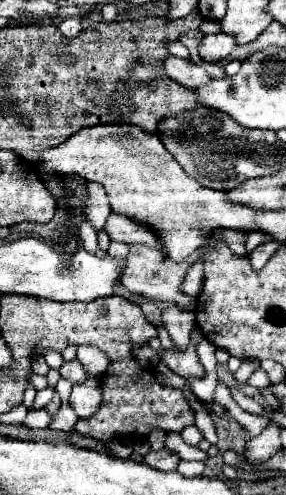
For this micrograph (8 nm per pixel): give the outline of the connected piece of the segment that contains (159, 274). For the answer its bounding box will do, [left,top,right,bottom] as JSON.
[120,245,202,309]

